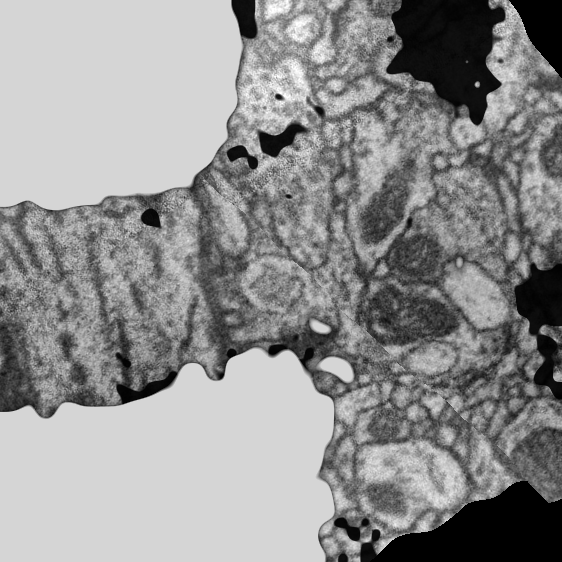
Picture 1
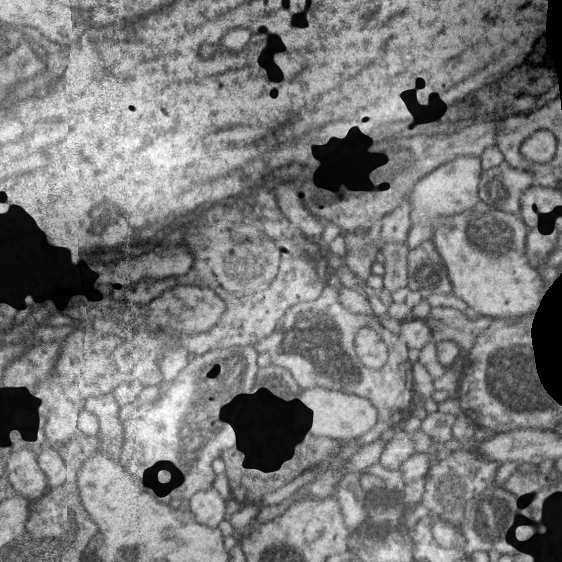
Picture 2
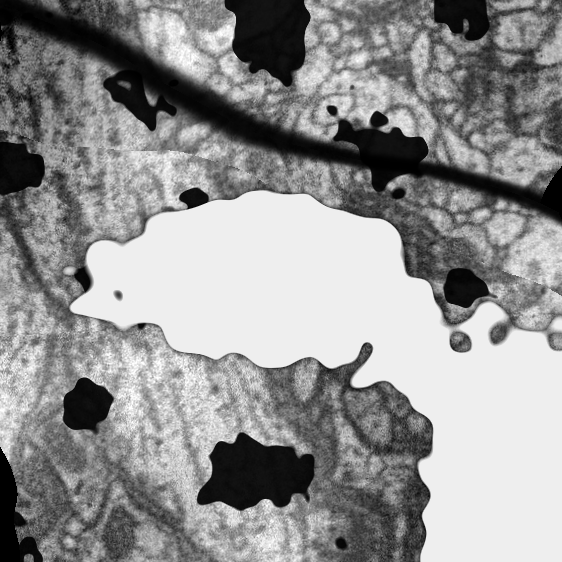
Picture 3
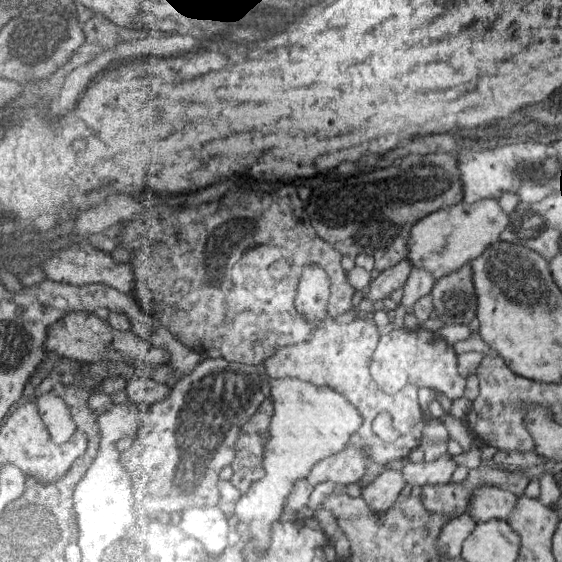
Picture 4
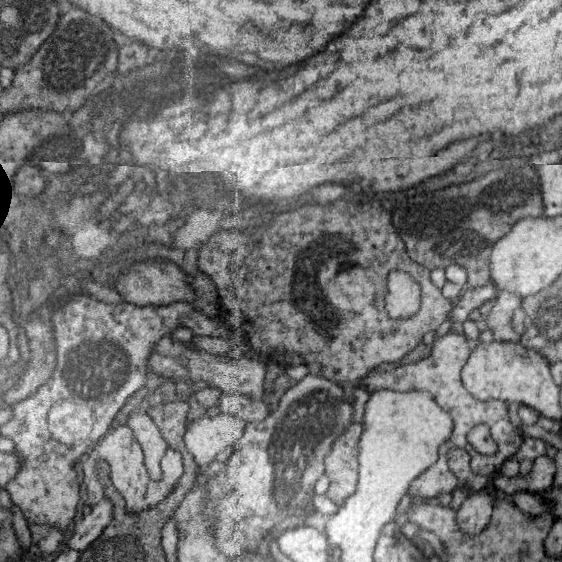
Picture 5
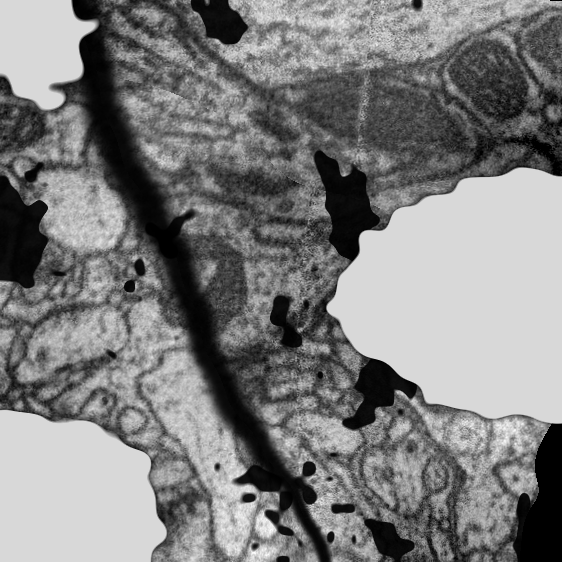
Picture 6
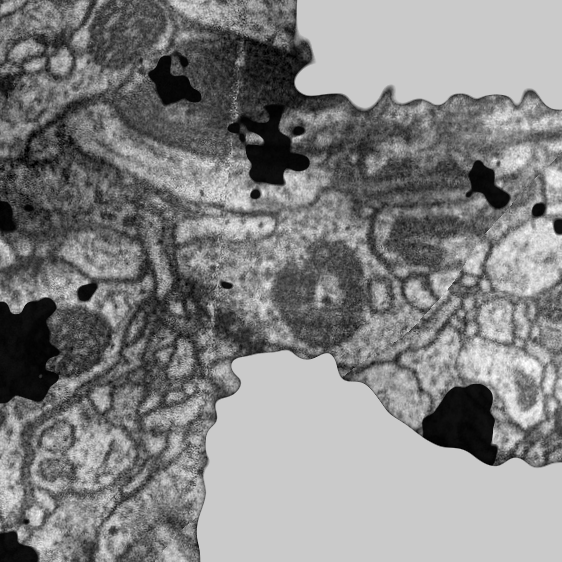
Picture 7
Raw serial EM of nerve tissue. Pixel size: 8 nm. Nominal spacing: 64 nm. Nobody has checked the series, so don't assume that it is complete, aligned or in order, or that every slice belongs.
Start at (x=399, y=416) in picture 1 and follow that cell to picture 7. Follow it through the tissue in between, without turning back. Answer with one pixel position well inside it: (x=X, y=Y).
(x=561, y=310)

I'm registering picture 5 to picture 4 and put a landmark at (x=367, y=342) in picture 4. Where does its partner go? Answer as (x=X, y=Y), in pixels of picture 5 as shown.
(x=460, y=355)

